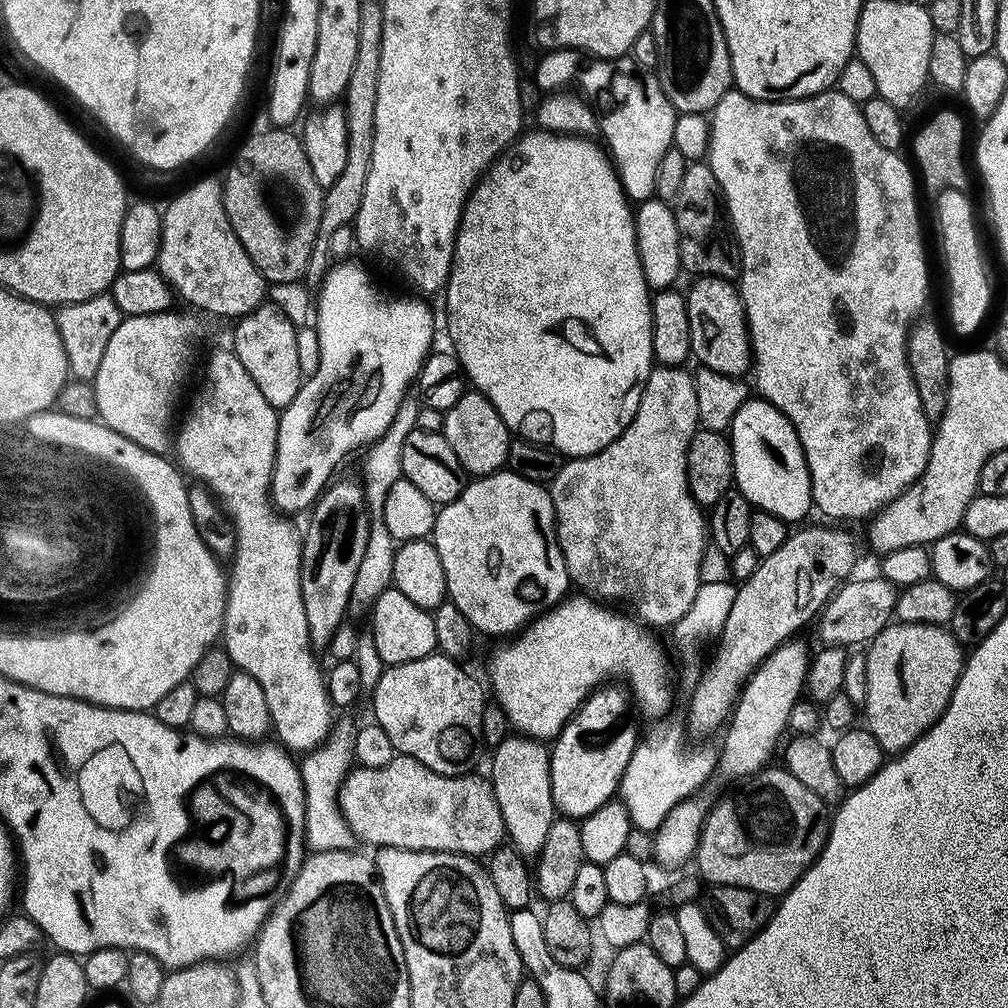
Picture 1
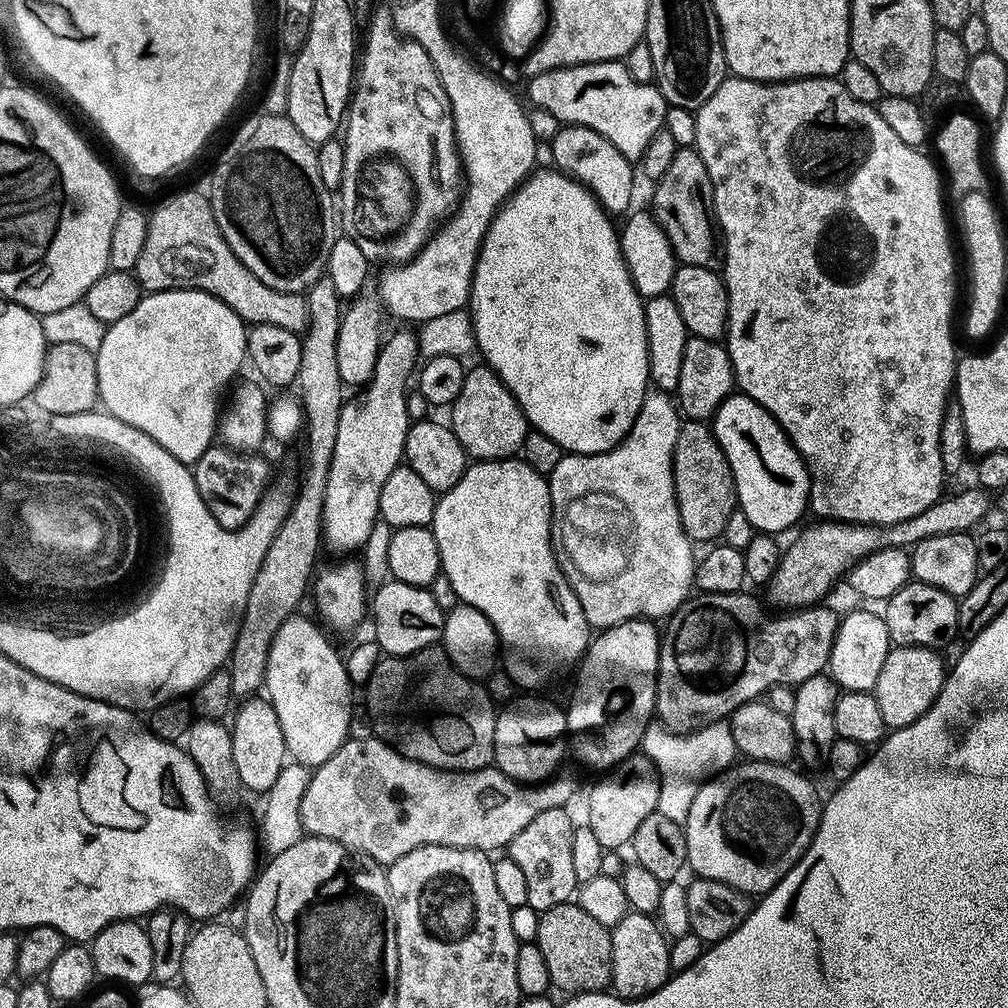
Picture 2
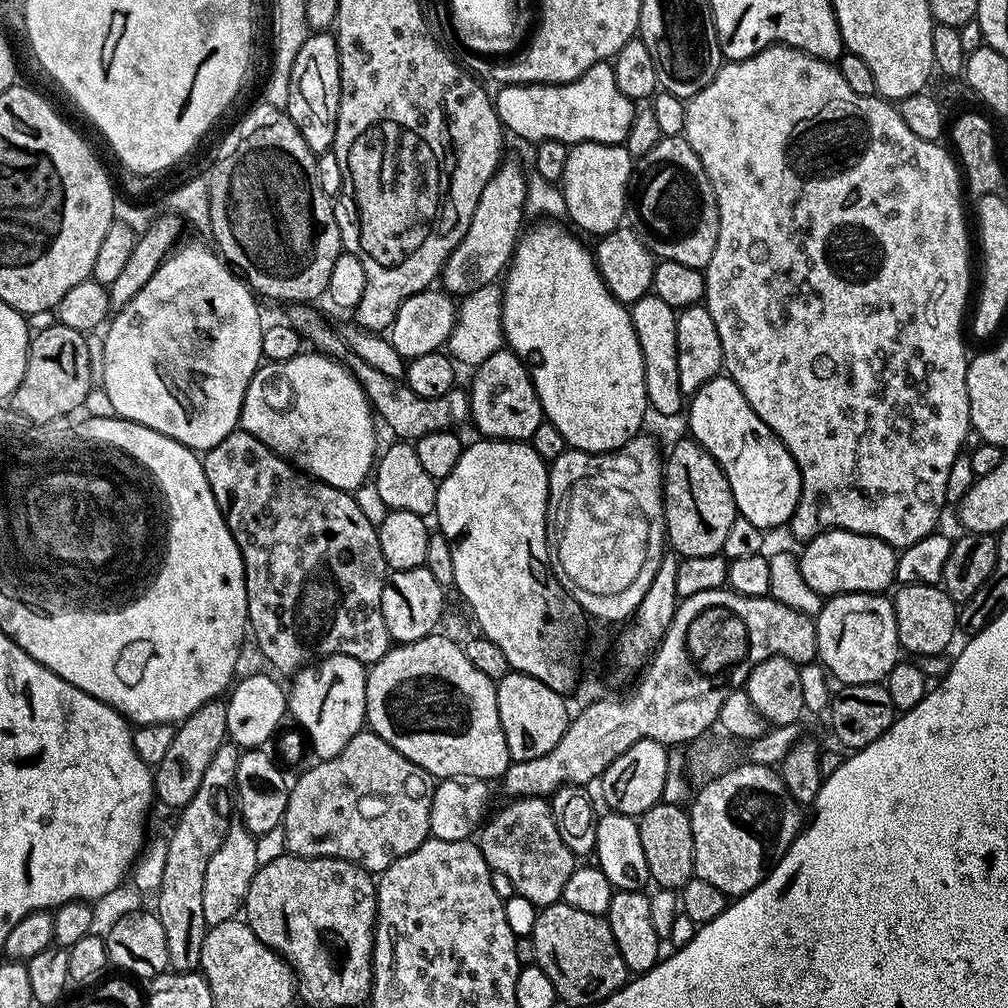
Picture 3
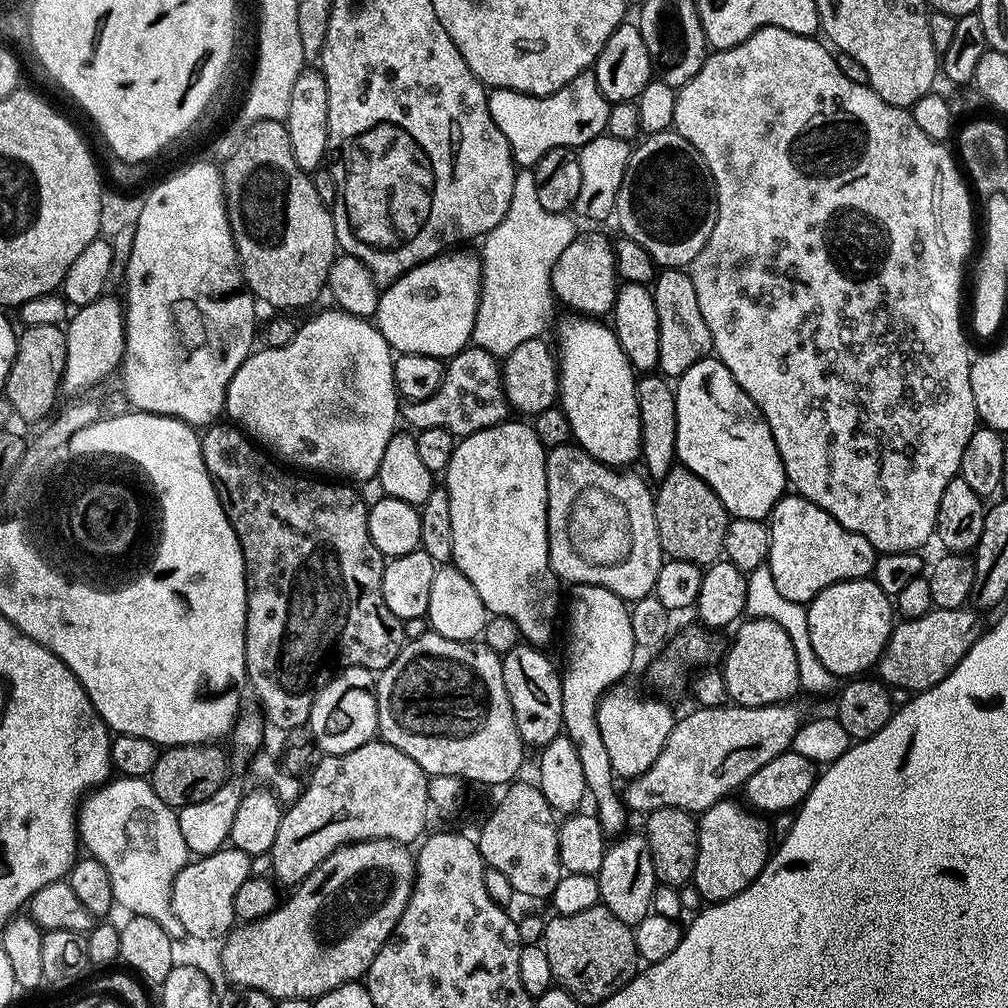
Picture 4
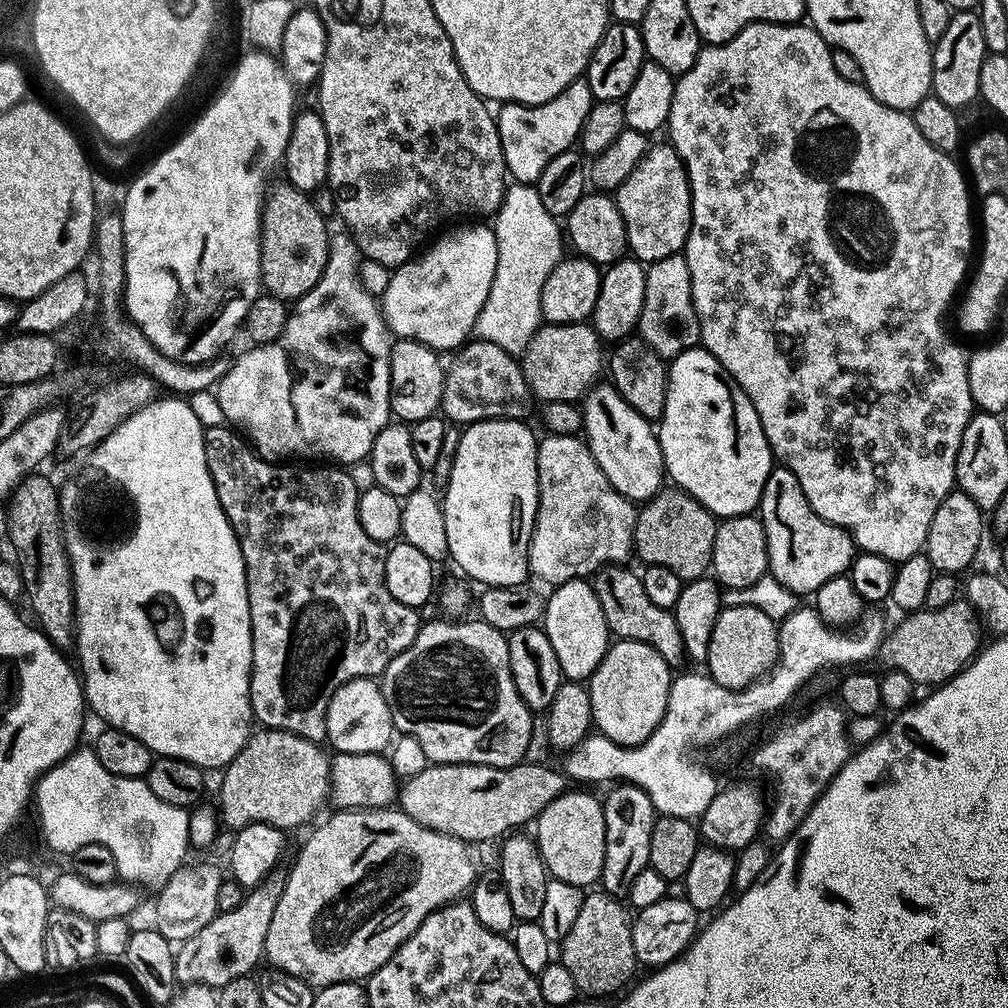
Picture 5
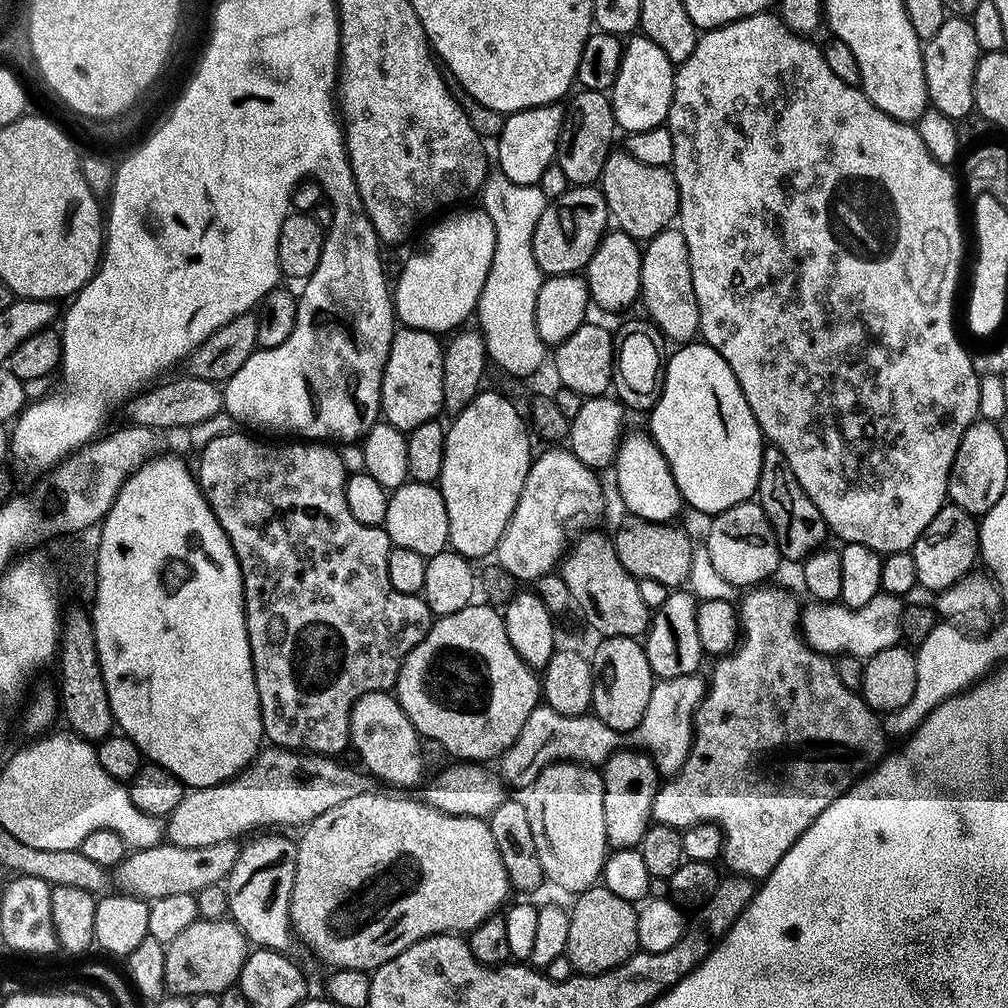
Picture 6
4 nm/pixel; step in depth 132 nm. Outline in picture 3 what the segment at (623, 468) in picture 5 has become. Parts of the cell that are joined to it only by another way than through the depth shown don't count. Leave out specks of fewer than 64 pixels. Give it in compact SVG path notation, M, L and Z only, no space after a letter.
M536 222L532 229L521 235L512 259L506 268L506 275L502 280L502 291L504 301L502 302L502 326L504 327L504 338L507 347L520 355L520 359L528 365L532 381L536 387L536 393L540 399L540 405L544 411L546 419L558 430L562 430L562 438L573 449L581 452L615 452L626 442L630 442L635 436L641 435L644 424L644 415L649 415L648 395L644 385L644 363L642 362L642 350L638 346L638 338L634 334L631 311L621 304L612 291L606 286L606 282L600 276L600 269L596 266L596 258L591 247L587 248L581 237L577 235L571 227L563 228L560 222Z

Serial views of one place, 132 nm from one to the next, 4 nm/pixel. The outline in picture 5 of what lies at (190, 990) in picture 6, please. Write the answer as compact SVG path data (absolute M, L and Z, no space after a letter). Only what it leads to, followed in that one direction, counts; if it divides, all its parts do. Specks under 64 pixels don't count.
M283 875L267 876L241 899L237 908L220 912L193 937L186 938L175 949L177 981L181 985L204 984L207 988L219 990L226 986L226 982L249 975L253 971L251 968L264 956L266 930L270 928L270 918L283 889Z

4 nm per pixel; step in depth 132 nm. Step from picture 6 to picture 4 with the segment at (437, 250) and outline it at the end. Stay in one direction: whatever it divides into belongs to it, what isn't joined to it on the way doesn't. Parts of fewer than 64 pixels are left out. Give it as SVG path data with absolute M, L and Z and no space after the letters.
M452 250L447 254L435 256L433 260L427 260L425 264L419 264L379 293L374 323L380 329L382 338L386 338L388 345L397 353L427 352L451 358L469 347L474 318L478 314L482 264L477 257L475 260L470 253L460 251L464 250Z

